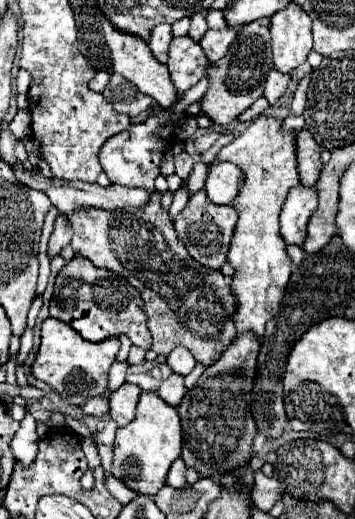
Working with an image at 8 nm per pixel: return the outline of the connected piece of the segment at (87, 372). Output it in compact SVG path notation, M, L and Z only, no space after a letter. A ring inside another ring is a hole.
M48 317L42 323L42 343L32 363L32 375L54 387L66 403L82 407L88 399L106 391L108 369L116 361L118 349L120 341L116 337L106 339L104 343L88 343L82 335L76 335L68 323Z

